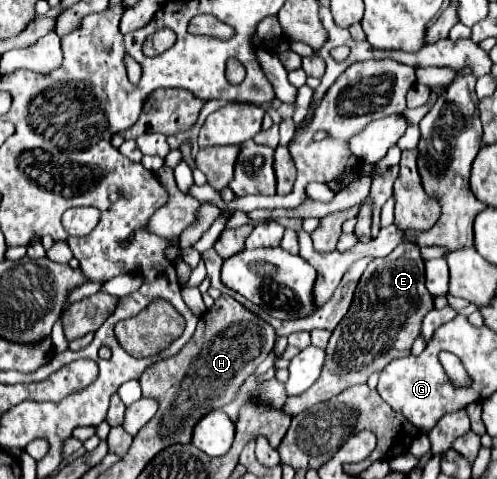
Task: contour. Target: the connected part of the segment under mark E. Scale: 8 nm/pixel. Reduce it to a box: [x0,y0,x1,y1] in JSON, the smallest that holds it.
[285,243,433,417]

